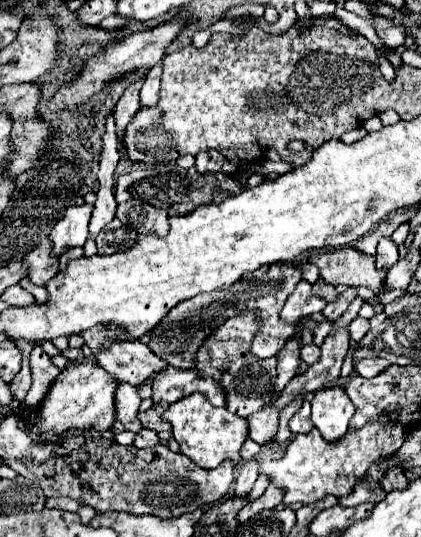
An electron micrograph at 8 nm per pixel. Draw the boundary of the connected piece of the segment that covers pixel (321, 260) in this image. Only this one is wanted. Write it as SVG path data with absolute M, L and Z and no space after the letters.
M341 247L333 251L313 253L309 263L315 263L321 271L321 279L329 285L355 285L367 287L377 295L377 287L381 287L387 271L375 269L375 259L367 253L357 251L355 247Z

